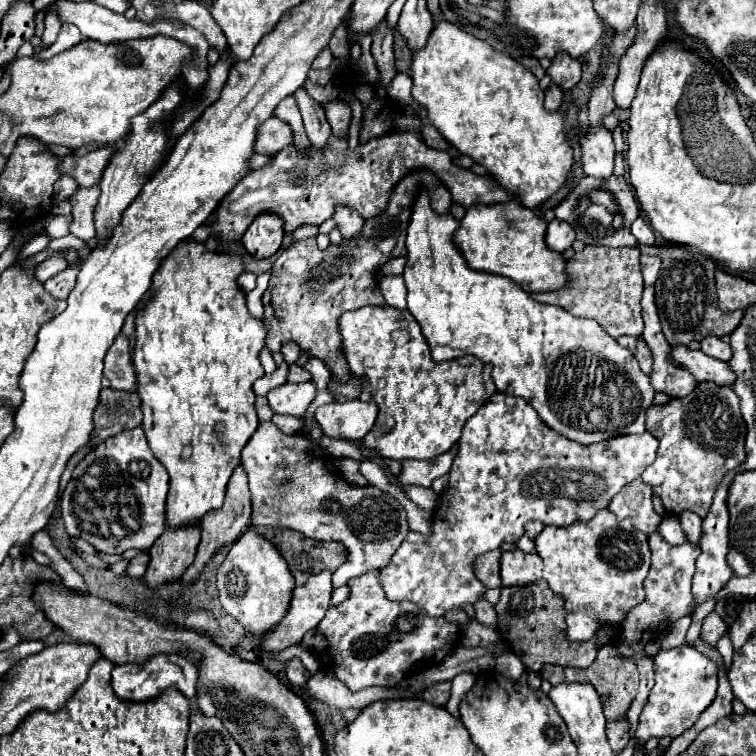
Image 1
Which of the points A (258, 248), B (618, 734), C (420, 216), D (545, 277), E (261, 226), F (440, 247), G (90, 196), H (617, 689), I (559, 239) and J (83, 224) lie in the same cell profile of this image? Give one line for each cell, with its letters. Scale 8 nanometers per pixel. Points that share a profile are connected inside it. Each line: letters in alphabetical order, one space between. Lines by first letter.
A E
B
C F
D
G J
H
I

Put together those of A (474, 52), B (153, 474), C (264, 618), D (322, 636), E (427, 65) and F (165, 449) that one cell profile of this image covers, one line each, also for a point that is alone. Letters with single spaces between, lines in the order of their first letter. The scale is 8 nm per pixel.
A E
B
C
D
F

